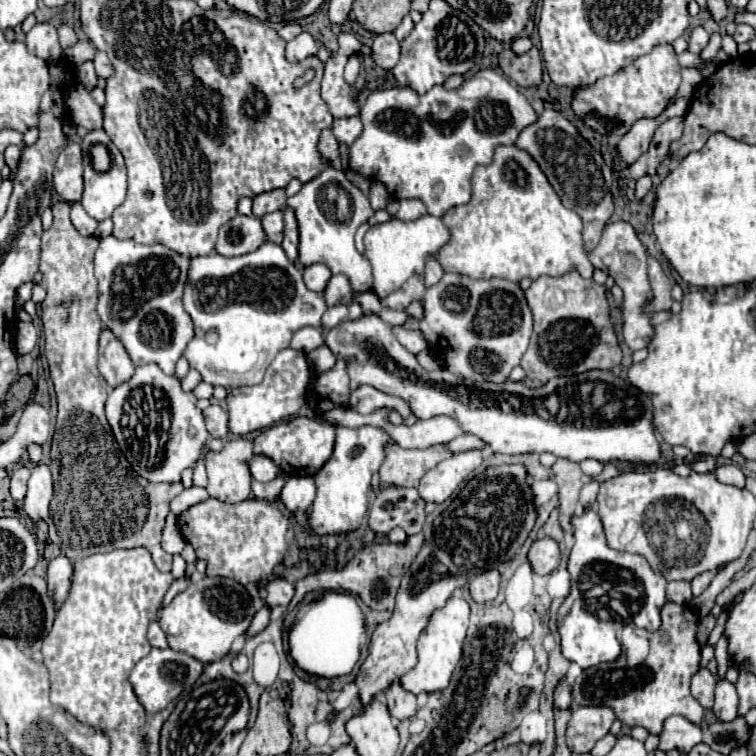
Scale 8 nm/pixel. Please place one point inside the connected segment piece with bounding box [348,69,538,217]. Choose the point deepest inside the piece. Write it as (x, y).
(426, 148)

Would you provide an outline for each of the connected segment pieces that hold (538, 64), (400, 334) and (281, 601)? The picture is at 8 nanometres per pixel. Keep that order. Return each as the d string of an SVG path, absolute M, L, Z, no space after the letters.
M532 47L524 55L516 55L510 49L502 51L500 69L520 87L538 87L542 83L542 59L536 47Z
M390 327L390 329L392 329L392 333L398 337L398 341L400 341L410 353L418 355L420 351L426 349L426 343L422 341L422 337L420 337L418 331L406 331L406 329L402 329L402 327Z
M272 579L272 581L266 581L260 585L264 591L266 591L266 597L264 597L264 603L272 609L272 607L278 607L278 605L288 605L292 595L294 595L294 585L288 583L286 579Z

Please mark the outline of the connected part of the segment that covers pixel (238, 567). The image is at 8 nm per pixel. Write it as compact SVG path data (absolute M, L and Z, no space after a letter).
M208 499L182 513L178 523L184 539L196 549L198 559L208 561L208 577L230 577L242 585L264 581L284 561L288 549L288 519L278 507L260 499L246 499L234 505Z

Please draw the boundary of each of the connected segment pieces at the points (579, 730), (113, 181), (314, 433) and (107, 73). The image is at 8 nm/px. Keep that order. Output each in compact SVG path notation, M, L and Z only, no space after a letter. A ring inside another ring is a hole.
M576 707L568 721L566 743L572 753L590 753L598 739L602 739L614 721L608 707Z
M98 129L98 131L90 131L84 139L82 139L82 151L84 151L84 193L82 193L82 207L86 209L86 213L90 217L94 217L96 221L104 221L112 215L112 211L116 207L120 207L126 199L126 189L128 189L128 183L126 183L126 165L124 165L124 157L122 153L118 151L118 147L110 141L110 137L106 135L104 129ZM96 143L102 143L108 147L110 155L112 155L112 167L106 171L106 173L100 173L92 167L92 161L90 161L90 147L96 145Z
M294 417L260 431L260 435L254 439L254 453L270 457L286 475L316 475L332 457L336 437L334 431L336 429L332 425L324 425L316 419Z
M98 51L98 53L96 53L96 57L94 57L94 67L96 67L98 77L104 77L104 79L112 77L112 73L114 73L112 63L110 63L110 59L108 59L108 55L106 55L104 51Z

